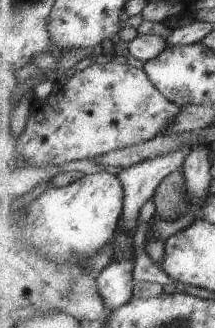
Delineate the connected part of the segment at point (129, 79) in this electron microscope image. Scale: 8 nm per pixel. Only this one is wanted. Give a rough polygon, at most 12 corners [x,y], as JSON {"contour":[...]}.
{"contour":[[111,61],[24,98],[33,167],[95,160],[169,131],[182,105]]}

